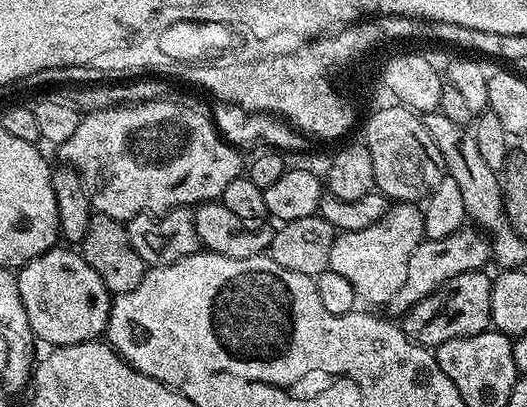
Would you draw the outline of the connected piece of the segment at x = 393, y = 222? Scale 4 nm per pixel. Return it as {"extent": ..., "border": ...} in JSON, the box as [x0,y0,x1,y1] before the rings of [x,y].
{"extent":[328,202,425,306],"border":[[[396,202],[388,209],[388,213],[384,215],[378,222],[374,222],[366,230],[354,230],[353,232],[340,232],[336,240],[330,246],[330,262],[328,263],[331,271],[342,274],[342,278],[346,278],[346,282],[350,282],[350,286],[354,286],[354,294],[364,303],[380,304],[380,306],[387,306],[394,298],[394,294],[398,294],[399,288],[402,287],[402,282],[406,282],[408,277],[408,263],[414,254],[414,250],[419,246],[421,240],[425,239],[424,234],[424,214],[423,211],[415,203],[412,202]]]}

